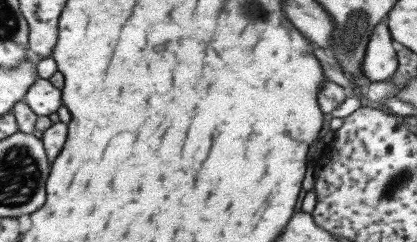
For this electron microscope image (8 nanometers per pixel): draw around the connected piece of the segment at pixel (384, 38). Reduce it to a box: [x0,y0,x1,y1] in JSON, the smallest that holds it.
[361,20,398,82]

